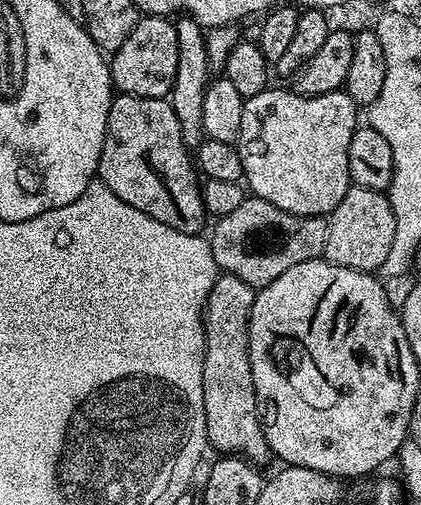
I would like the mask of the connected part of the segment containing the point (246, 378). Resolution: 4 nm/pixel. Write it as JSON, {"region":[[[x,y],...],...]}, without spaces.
{"region":[[[228,274],[218,275],[215,286],[211,286],[211,294],[205,303],[205,311],[203,313],[203,327],[205,329],[205,357],[203,358],[203,414],[205,415],[205,438],[210,445],[213,444],[218,448],[218,453],[228,454],[231,456],[239,456],[243,460],[249,461],[254,466],[262,466],[268,460],[271,460],[269,451],[269,443],[265,437],[265,429],[263,427],[263,412],[259,407],[257,391],[255,390],[255,382],[251,374],[251,358],[249,357],[249,319],[251,318],[251,310],[253,309],[253,298],[255,290],[247,282],[243,282],[243,278],[237,278]]]}

